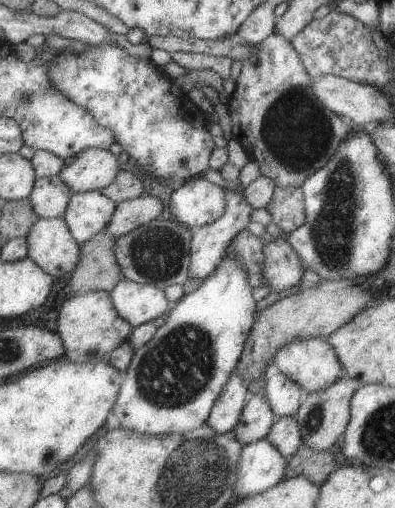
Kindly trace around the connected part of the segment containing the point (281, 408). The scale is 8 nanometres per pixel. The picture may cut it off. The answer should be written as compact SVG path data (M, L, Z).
M278 373L264 385L264 397L270 401L270 409L278 417L294 417L304 401L306 391L288 375Z

